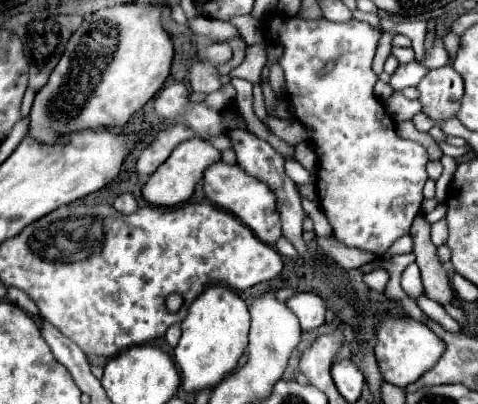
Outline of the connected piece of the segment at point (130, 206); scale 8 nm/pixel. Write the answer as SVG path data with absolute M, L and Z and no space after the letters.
M122 194L122 196L116 198L114 208L116 208L118 212L122 212L122 214L134 214L134 212L138 210L138 204L136 204L136 200L132 198L132 194Z

